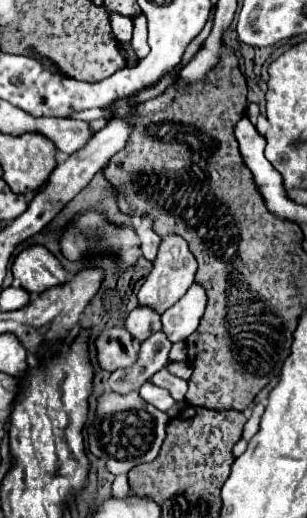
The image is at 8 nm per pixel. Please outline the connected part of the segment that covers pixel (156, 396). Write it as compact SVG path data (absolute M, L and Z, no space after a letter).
M146 382L146 384L140 388L140 396L142 396L146 402L150 402L152 406L156 406L158 410L168 410L168 408L174 404L174 398L170 396L168 390L158 388L158 386L150 384L150 382Z

